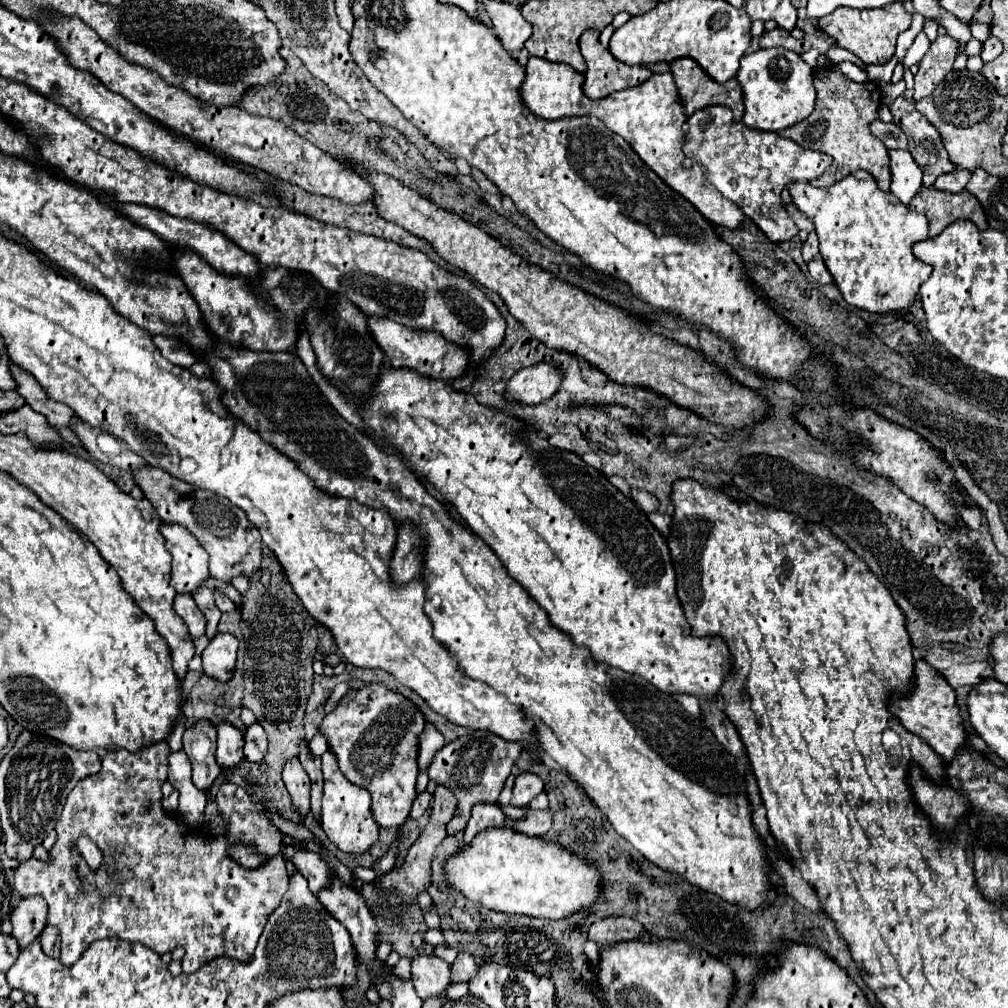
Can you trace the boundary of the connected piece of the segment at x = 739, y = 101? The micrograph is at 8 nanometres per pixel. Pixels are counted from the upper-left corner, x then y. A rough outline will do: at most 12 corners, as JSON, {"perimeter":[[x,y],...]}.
{"perimeter":[[690,57],[670,69],[688,115],[726,105],[744,117],[736,79],[714,83]]}

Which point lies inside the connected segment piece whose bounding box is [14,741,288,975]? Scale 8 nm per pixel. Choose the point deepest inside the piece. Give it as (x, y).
(161, 883)

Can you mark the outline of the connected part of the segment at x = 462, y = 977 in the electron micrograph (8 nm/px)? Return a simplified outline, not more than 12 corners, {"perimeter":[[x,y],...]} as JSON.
{"perimeter":[[468,953],[452,963],[452,981],[470,981],[480,965]]}

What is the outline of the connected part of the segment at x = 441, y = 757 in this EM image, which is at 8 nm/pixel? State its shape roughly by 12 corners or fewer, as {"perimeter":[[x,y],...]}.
{"perimeter":[[470,731],[446,743],[430,769],[456,789],[448,835],[476,803],[498,801],[524,747]]}

